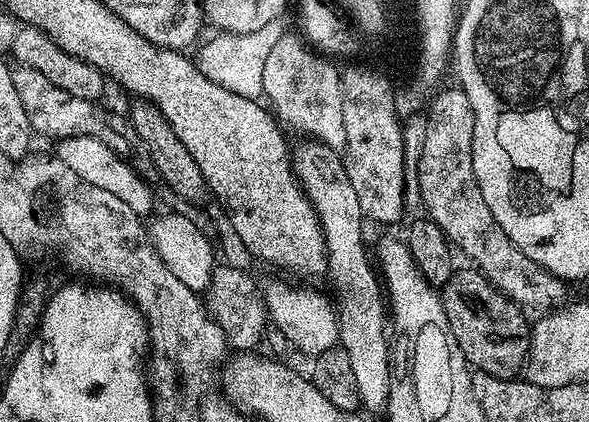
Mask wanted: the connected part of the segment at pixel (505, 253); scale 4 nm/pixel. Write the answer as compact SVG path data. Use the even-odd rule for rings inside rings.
M460 86L452 87L442 87L429 104L429 116L425 120L426 142L423 143L418 170L420 203L425 203L428 219L441 227L450 245L469 259L466 261L476 265L508 300L513 300L530 313L554 311L566 303L566 281L531 262L531 258L527 258L527 254L523 254L523 250L503 234L503 226L495 222L495 214L491 214L487 202L483 202L473 165L475 114L471 102L467 102L465 91Z

